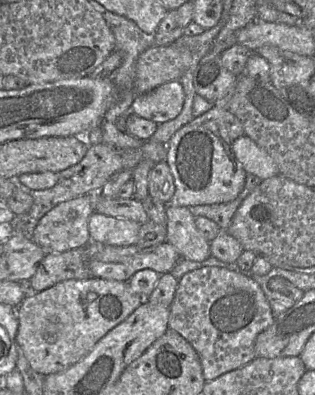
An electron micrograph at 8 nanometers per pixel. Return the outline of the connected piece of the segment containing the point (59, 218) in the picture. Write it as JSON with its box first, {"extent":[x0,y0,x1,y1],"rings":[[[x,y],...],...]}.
{"extent":[30,195,95,254],"rings":[[[95,195],[61,202],[40,219],[30,238],[45,254],[84,247],[90,242],[88,220],[94,206]]]}

